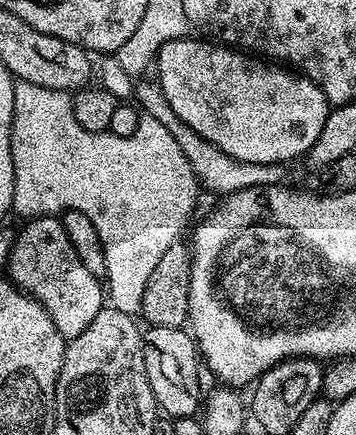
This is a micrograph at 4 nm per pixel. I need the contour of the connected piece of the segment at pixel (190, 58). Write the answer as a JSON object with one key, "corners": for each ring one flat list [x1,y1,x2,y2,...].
{"corners":[[183,38,166,42,160,48,158,83,170,109,183,124,224,151,234,160,244,163,287,165,295,156,303,157,312,149,330,105,320,87,303,74,293,74,287,67,265,62,255,55,207,39]]}

